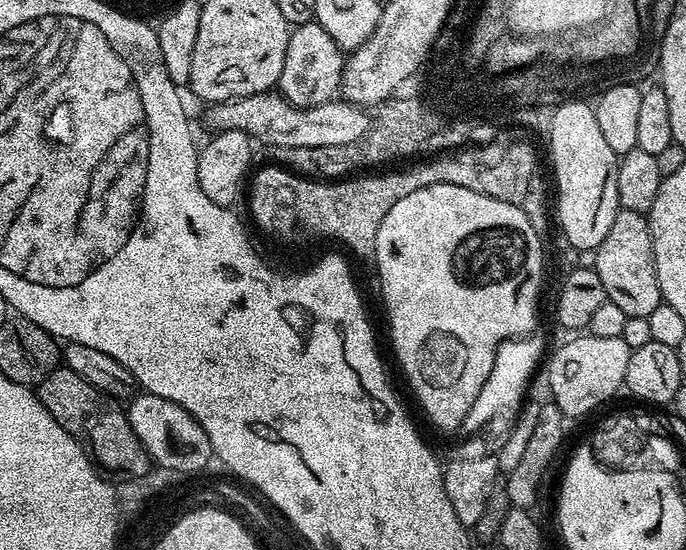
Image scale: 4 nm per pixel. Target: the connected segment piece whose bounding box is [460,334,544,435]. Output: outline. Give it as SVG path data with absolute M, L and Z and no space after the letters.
M530 334L526 337L516 337L513 340L504 340L495 354L494 367L482 386L482 391L470 408L470 413L463 419L461 433L472 434L502 416L515 415L523 405L527 390L531 385L531 379L535 375L538 362L543 359L544 342L538 334Z

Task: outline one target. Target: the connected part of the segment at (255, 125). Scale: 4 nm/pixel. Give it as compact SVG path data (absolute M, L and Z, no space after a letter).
M275 91L259 92L253 96L241 96L223 104L214 104L207 109L204 120L213 133L238 130L264 144L283 148L298 146L346 146L358 142L368 133L370 116L359 104L351 104L333 98L313 108L297 108Z

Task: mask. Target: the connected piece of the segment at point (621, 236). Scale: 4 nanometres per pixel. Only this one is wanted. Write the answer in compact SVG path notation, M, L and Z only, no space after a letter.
M621 208L614 222L610 222L610 230L606 230L606 238L596 248L598 278L602 278L602 286L608 295L607 300L622 309L627 316L648 316L654 306L661 304L658 274L654 266L654 250L652 235L647 215L643 212Z

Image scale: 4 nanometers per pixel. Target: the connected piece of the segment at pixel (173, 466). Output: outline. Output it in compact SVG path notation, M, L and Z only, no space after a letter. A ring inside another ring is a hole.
M137 394L132 397L126 411L130 426L136 429L153 465L170 471L194 471L200 474L208 463L213 463L212 443L206 430L181 404L175 404L161 396Z

